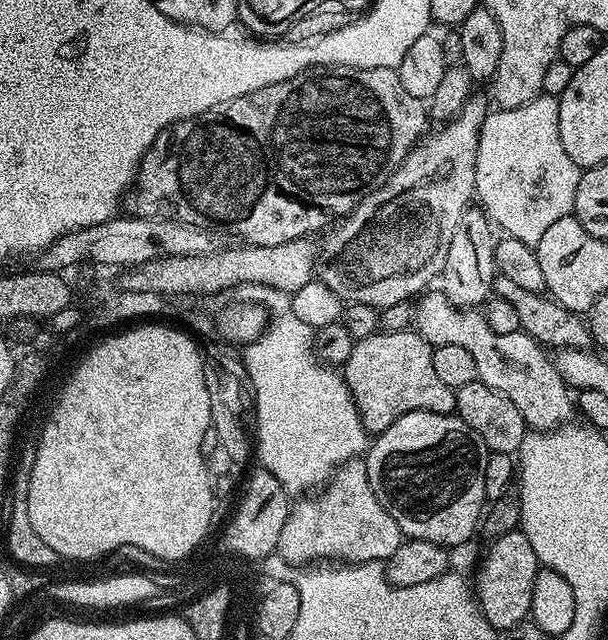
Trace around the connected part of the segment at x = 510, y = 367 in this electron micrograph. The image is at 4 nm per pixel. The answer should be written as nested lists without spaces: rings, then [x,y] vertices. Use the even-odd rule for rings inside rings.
[[[431,289],[418,296],[413,323],[420,337],[430,343],[432,348],[441,345],[463,346],[473,361],[477,361],[478,382],[509,397],[509,401],[521,409],[521,417],[528,428],[549,431],[572,418],[573,399],[567,396],[568,385],[561,373],[557,373],[554,358],[550,354],[546,355],[541,344],[522,329],[513,333],[493,333],[483,314],[475,309],[453,305],[439,289]]]

